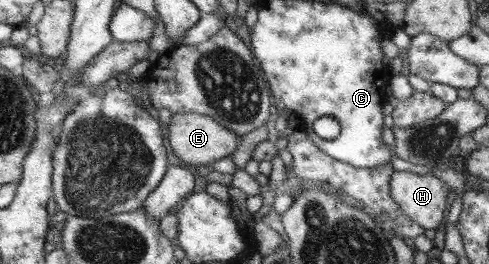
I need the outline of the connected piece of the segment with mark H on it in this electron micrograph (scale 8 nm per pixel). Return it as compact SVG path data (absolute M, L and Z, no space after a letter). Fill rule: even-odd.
M394 171L390 196L404 214L425 230L438 228L446 221L448 192L452 189L432 173L419 175Z

